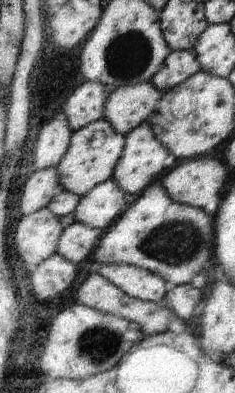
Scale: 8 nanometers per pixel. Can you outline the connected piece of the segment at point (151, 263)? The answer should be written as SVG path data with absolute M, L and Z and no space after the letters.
M160 182L151 183L101 236L99 245L94 250L94 260L104 265L134 265L157 274L166 282L176 285L188 284L196 274L204 270L208 260L213 259L214 222L213 215L206 214L205 210L195 209L193 206L178 206L174 200L168 198L168 193Z

